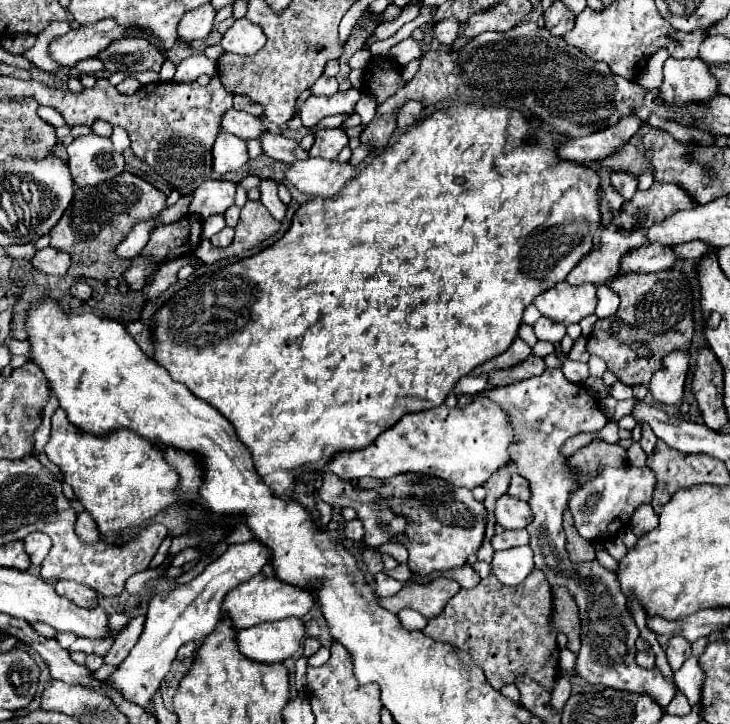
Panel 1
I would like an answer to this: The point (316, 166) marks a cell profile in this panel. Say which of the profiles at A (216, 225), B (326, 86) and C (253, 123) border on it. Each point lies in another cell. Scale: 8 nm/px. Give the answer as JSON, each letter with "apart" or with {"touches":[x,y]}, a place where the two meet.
{"A":"apart","B":"apart","C":"apart"}

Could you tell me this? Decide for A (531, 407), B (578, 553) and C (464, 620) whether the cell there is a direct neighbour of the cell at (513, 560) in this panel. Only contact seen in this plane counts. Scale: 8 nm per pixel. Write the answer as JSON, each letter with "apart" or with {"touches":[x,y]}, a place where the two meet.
{"A":{"touches":[533,555]},"B":"apart","C":{"touches":[513,584]}}

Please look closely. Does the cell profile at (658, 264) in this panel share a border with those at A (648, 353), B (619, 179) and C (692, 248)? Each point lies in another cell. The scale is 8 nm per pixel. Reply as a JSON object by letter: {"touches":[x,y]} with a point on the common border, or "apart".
{"A":{"touches":[646,272]},"B":"apart","C":{"touches":[674,254]}}

